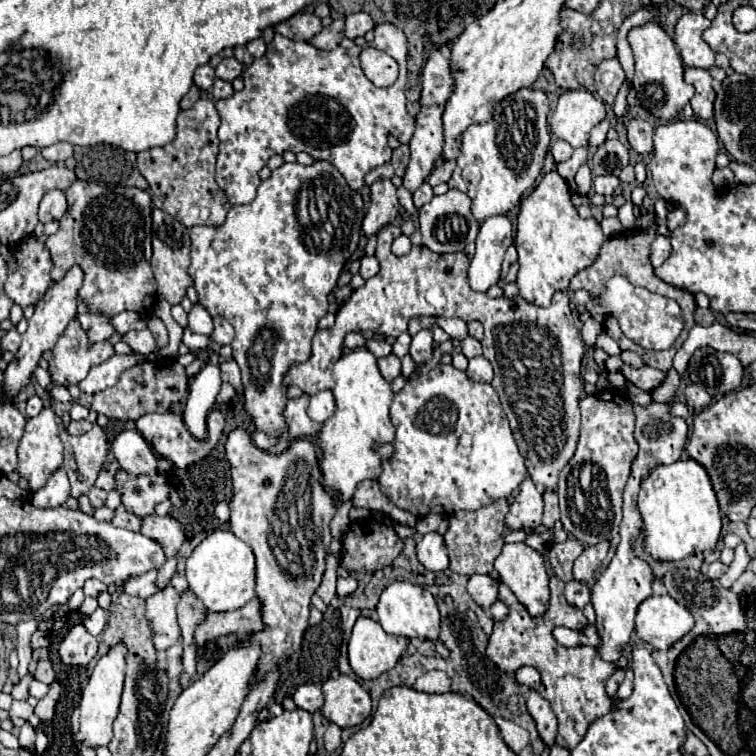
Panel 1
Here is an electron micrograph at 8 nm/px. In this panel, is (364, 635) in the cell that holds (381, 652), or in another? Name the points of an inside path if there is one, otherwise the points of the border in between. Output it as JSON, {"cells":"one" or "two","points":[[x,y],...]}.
{"cells":"one","points":[[373,641]]}

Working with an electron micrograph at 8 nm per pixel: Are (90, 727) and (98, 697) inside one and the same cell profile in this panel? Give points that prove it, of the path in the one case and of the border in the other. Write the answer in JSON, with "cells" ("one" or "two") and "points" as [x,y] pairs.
{"cells":"one","points":[[94,712]]}

